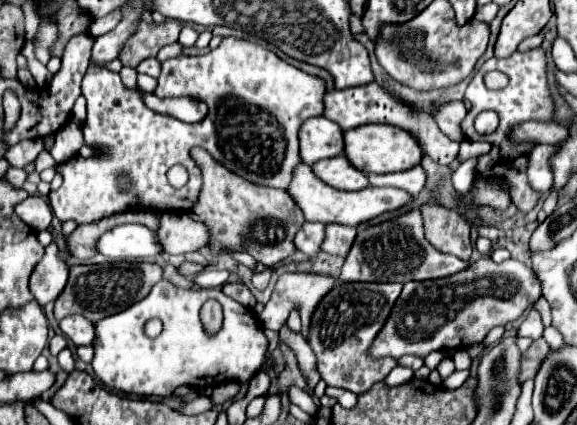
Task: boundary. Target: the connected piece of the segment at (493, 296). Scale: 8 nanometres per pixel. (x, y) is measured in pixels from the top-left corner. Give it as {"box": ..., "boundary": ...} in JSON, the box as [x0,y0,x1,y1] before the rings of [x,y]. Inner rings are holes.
{"box":[370,257,540,359],"boundary":[[[482,257],[450,277],[410,281],[404,285],[392,317],[388,317],[370,353],[372,357],[400,359],[402,355],[426,357],[440,349],[468,349],[474,343],[482,343],[490,329],[516,321],[540,295],[540,279],[530,267],[516,259],[494,263],[490,257]]]}

